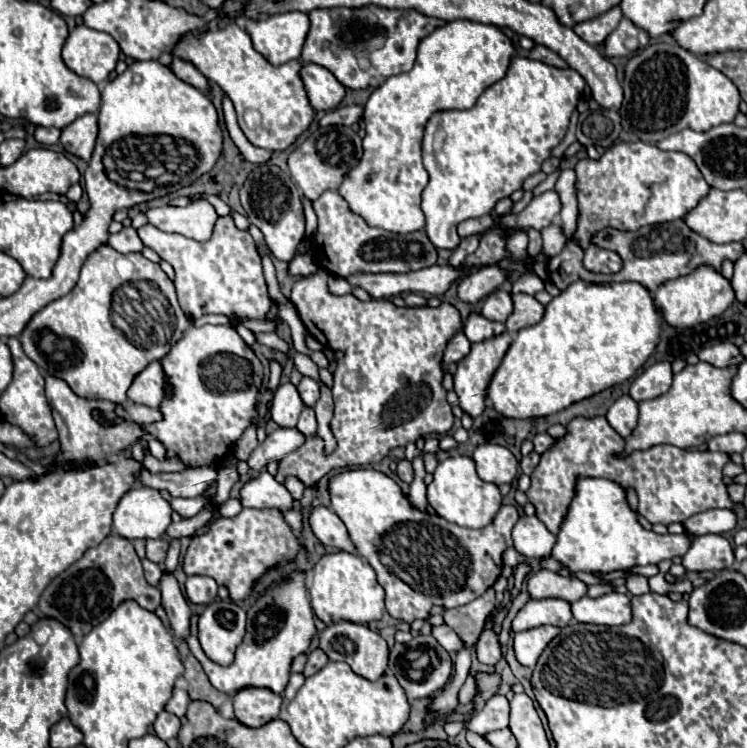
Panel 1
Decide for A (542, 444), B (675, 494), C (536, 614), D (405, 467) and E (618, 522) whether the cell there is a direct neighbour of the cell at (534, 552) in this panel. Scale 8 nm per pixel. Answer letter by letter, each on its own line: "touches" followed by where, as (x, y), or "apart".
A: apart
B: touches (544, 524)
C: apart
D: apart
E: touches (553, 545)

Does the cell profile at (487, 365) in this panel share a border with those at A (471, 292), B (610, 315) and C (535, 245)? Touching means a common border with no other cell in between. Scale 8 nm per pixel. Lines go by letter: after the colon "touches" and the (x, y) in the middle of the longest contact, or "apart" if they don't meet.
A: apart
B: touches (496, 370)
C: apart

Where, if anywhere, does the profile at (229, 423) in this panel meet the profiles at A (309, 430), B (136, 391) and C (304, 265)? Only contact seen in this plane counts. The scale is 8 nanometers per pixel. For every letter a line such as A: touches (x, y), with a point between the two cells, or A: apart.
A: apart
B: touches (165, 383)
C: apart

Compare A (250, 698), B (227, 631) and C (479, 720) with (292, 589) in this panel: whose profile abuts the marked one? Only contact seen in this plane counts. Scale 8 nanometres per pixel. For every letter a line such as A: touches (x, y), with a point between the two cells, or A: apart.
A: touches (258, 686)
B: touches (235, 649)
C: apart

